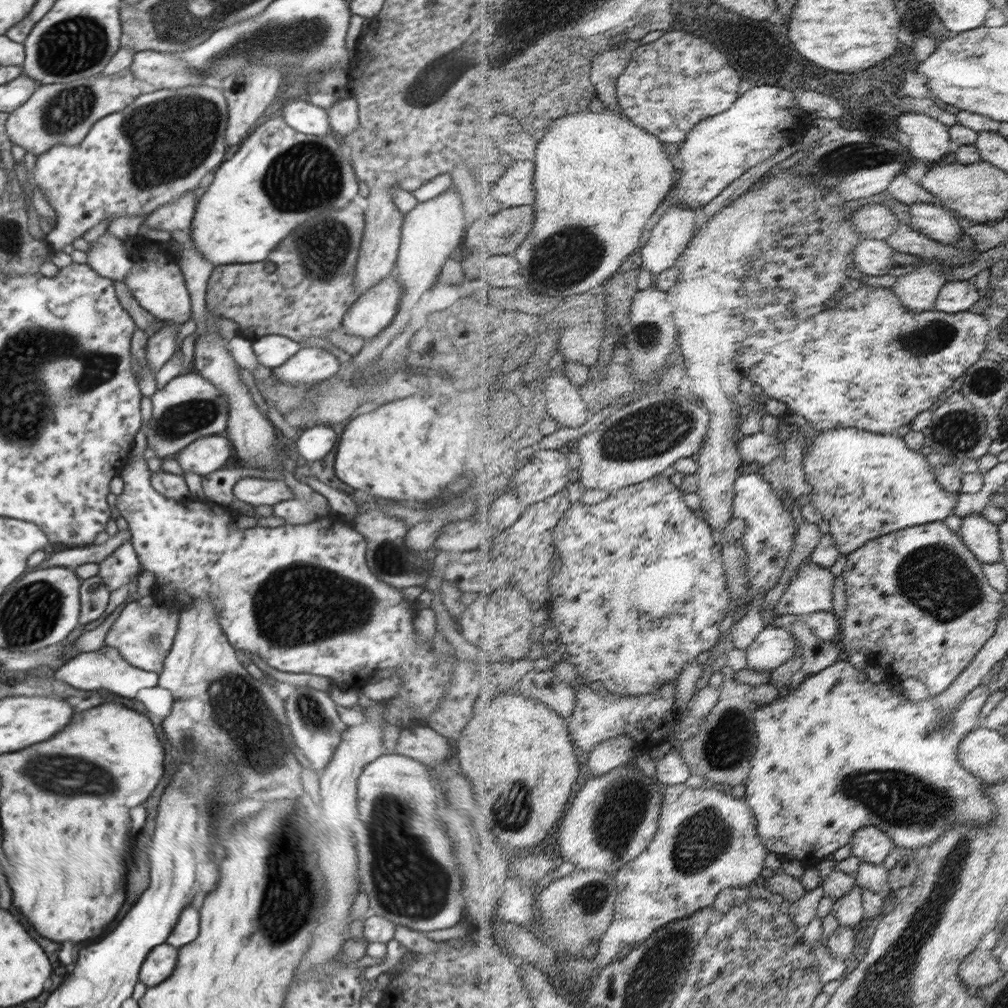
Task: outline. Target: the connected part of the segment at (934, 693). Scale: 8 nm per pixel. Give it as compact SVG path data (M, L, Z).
M944 521L908 527L893 532L892 534L870 540L870 542L866 543L862 548L848 556L843 577L846 581L846 596L848 602L846 616L844 616L842 621L842 633L846 650L851 653L857 651L866 654L869 664L882 666L889 672L895 672L900 676L902 681L910 677L922 679L922 682L928 687L930 697L937 697L939 694L942 694L942 692L948 690L948 688L956 682L958 676L961 675L962 672L965 672L965 668L973 662L978 651L982 650L986 641L994 635L997 620L1006 605L1003 600L1003 593L998 592L992 587L986 576L984 576L981 561L977 559L976 554L965 544L959 532L952 531Z

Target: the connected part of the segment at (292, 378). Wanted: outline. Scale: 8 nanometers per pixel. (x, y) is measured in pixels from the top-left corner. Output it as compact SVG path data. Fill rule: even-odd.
M326 347L301 348L287 362L272 370L272 377L280 383L316 383L316 381L330 379L340 372L341 360L328 352Z

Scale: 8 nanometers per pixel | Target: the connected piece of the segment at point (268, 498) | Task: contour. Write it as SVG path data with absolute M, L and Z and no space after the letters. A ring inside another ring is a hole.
M240 478L234 485L233 495L251 504L272 505L278 502L294 499L294 492L290 489L294 480L287 479L260 479L260 478Z

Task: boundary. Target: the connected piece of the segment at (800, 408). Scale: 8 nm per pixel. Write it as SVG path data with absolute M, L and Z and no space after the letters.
M865 284L858 290L847 294L840 304L838 304L838 308L827 310L826 316L818 316L814 328L796 328L796 330L792 330L792 334L788 336L788 340L784 341L783 344L772 347L769 356L766 356L765 360L762 360L762 363L758 364L756 372L753 372L748 378L754 384L759 384L763 387L765 397L784 402L790 412L801 414L813 424L816 430L821 432L856 427L884 434L897 433L900 428L904 428L908 424L913 424L918 416L922 414L922 411L929 410L932 404L936 404L938 398L940 398L940 394L944 390L948 390L950 384L954 384L954 380L958 376L962 376L970 366L973 366L981 359L984 348L988 348L990 345L988 336L990 336L990 326L988 326L988 318L983 313L982 308L977 309L977 313L976 310L950 313L938 311L937 308L916 312L910 310L902 302L901 296L898 296L898 293L894 289L886 286Z

